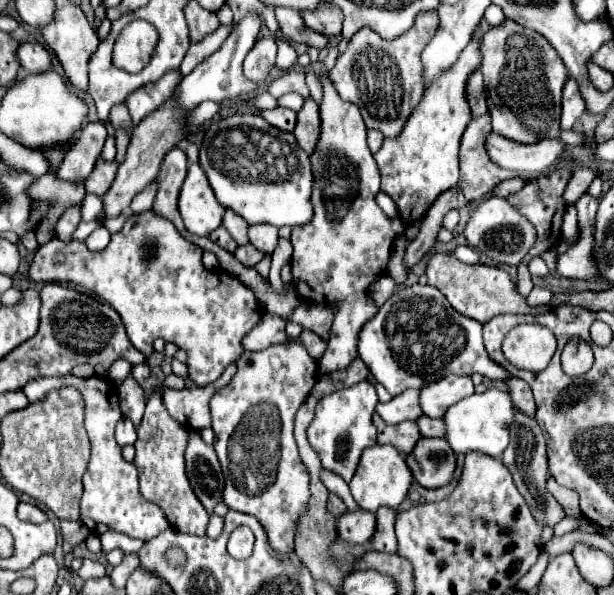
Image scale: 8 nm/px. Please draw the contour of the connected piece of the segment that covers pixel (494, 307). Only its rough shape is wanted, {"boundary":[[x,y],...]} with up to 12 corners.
{"boundary":[[434,254],[426,268],[460,314],[538,314],[496,266]]}

